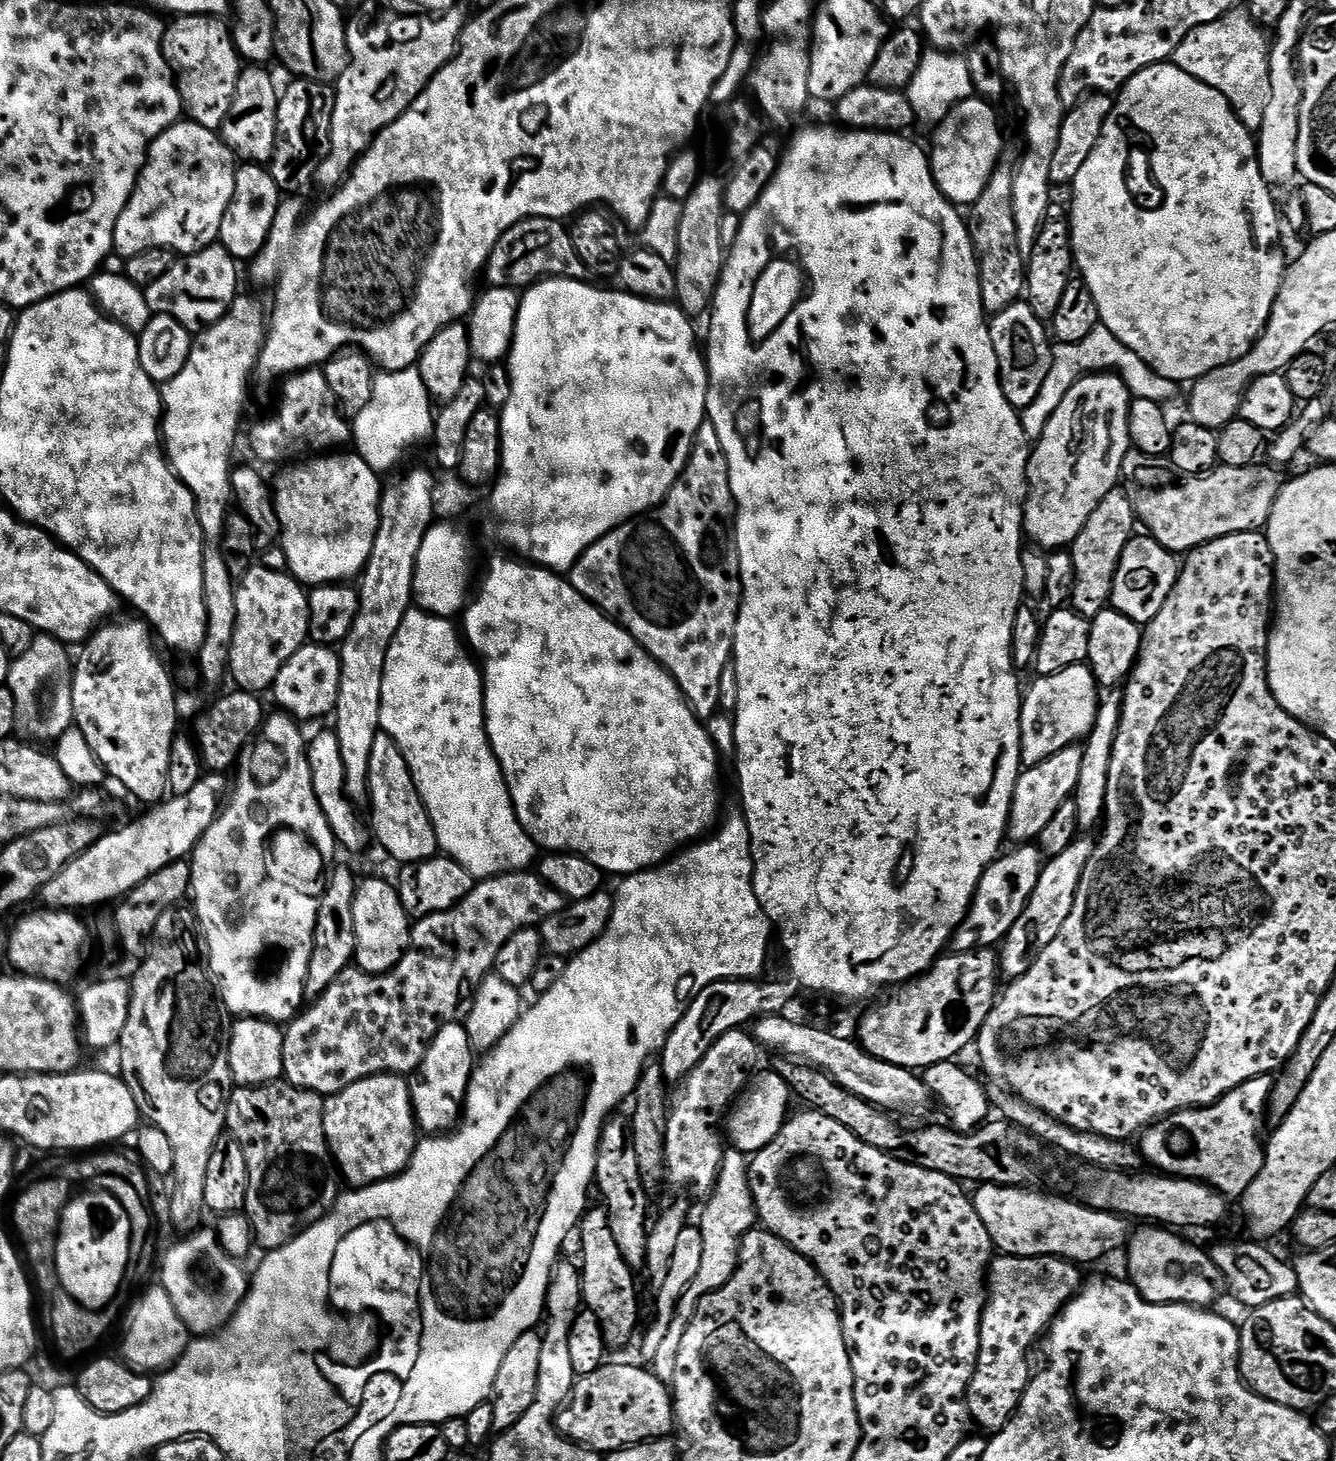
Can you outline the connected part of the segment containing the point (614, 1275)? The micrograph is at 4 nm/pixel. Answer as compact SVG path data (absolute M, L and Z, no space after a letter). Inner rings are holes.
M594 1206L586 1210L578 1225L579 1236L582 1242L580 1271L583 1303L587 1311L594 1313L598 1318L603 1329L605 1345L609 1349L620 1348L631 1340L638 1326L640 1306L634 1282L635 1273L618 1250L606 1208Z

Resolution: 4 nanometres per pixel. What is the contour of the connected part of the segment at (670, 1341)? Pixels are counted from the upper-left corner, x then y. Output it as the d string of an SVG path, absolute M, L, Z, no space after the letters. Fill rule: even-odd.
M721 1163L720 1175L716 1177L716 1186L707 1197L708 1205L704 1208L704 1217L698 1220L702 1234L702 1266L698 1274L690 1282L686 1291L681 1294L673 1321L659 1347L657 1356L650 1362L650 1371L659 1380L670 1382L674 1378L674 1365L678 1363L678 1349L682 1347L682 1338L696 1313L700 1299L714 1290L718 1290L731 1278L736 1269L736 1261L740 1259L740 1241L747 1232L757 1227L758 1215L756 1202L752 1198L752 1188L748 1184L748 1165Z

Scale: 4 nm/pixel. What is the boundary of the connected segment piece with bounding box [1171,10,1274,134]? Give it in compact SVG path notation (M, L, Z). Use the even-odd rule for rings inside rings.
M1247 11L1227 12L1214 22L1190 30L1171 58L1171 63L1186 70L1186 74L1198 78L1198 82L1206 82L1206 86L1222 94L1241 125L1249 128L1252 134L1259 133L1266 108L1270 106L1270 76L1274 64L1269 59L1269 37L1264 35L1265 29Z

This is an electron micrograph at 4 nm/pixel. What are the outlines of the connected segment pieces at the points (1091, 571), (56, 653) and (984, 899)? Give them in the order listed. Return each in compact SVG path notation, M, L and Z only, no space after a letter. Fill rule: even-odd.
M1117 486L1106 494L1102 502L1079 531L1078 538L1072 541L1070 551L1077 574L1071 605L1089 620L1104 611L1111 601L1113 576L1117 570L1122 550L1132 539L1136 527L1135 504L1127 489Z
M37 633L34 642L30 644L25 654L15 657L8 667L6 687L14 694L16 725L28 735L38 740L57 741L73 727L73 692L72 673L74 662L70 658L69 649L63 641L48 633ZM52 684L54 692L50 708L45 712L40 710L39 693Z
M1032 842L1021 843L1013 852L1005 851L998 855L995 862L984 871L976 888L976 895L972 897L972 907L968 909L968 915L958 929L959 939L968 943L965 945L999 945L1014 926L1014 922L1018 922L1022 910L1026 910L1030 894L1034 894L1034 886L1038 886L1038 878L1046 863L1046 856L1036 846Z

